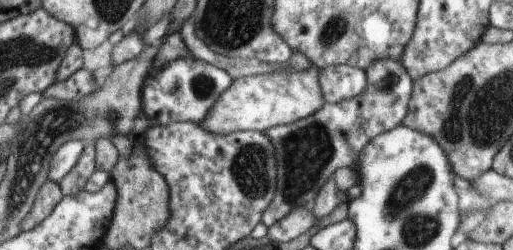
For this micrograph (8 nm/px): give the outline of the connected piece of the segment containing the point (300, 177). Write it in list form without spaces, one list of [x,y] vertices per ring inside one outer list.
[[[391,58],[375,60],[365,67],[364,74],[366,84],[362,94],[337,103],[325,102],[319,111],[307,118],[270,127],[265,132],[276,155],[275,197],[260,219],[265,227],[273,225],[296,207],[314,205],[321,187],[340,168],[354,169],[358,177],[363,147],[376,135],[402,123],[415,85],[403,64]]]

